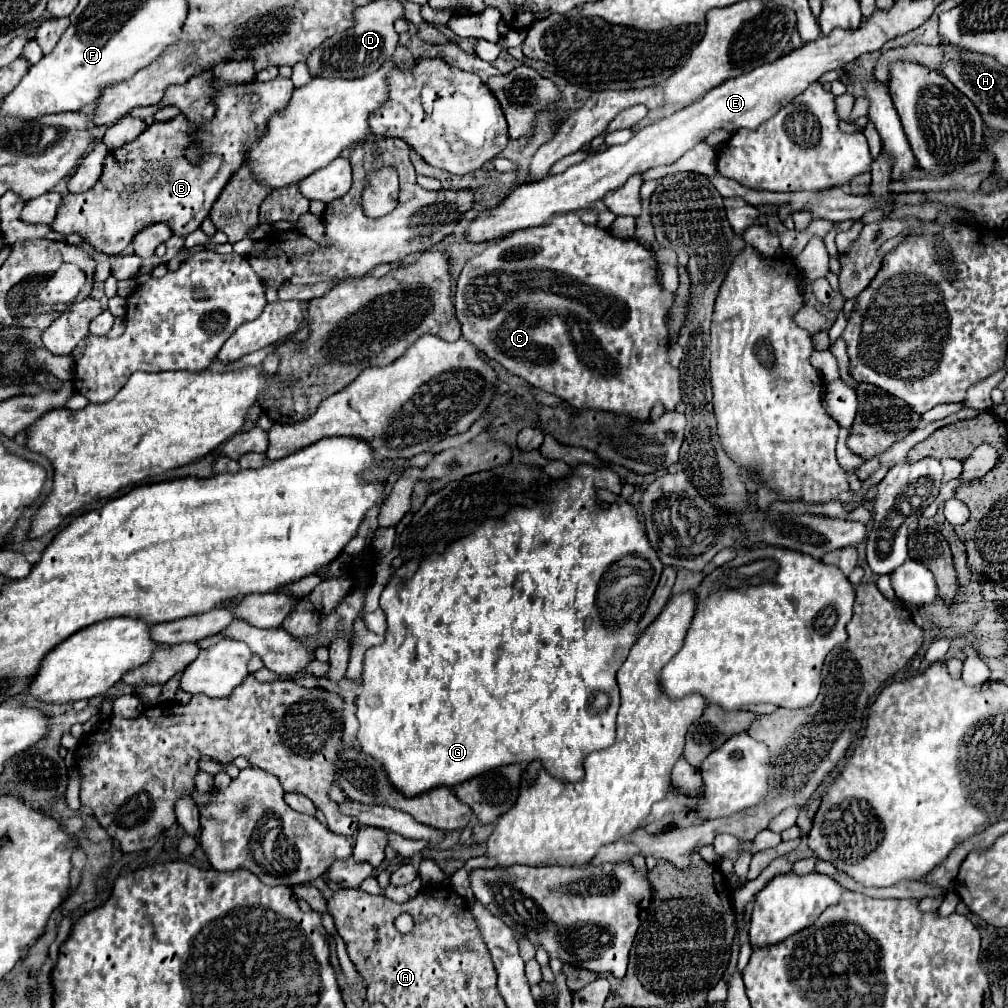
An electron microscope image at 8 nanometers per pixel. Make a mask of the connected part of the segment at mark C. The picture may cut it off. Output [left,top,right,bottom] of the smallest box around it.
[454,214,680,420]

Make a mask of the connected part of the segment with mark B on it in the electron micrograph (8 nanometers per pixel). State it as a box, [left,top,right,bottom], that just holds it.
[52,76,294,254]

